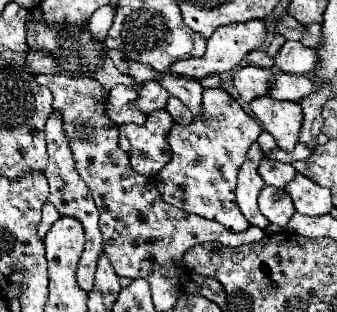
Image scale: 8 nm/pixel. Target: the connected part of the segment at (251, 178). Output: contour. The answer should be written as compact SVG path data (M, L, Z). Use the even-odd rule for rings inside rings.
M252 144L246 154L246 162L240 166L240 172L238 172L236 204L252 226L258 226L264 230L268 226L268 220L260 214L258 204L256 204L258 194L264 188L264 180L258 174L258 164L262 158L264 158L264 152L260 150L260 146Z

